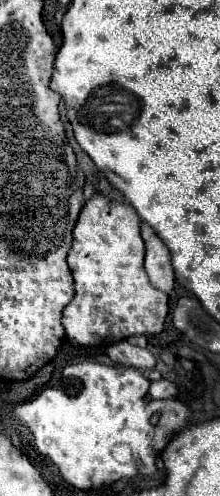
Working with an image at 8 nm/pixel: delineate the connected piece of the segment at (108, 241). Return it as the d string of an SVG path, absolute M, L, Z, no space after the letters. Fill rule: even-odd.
M93 196L85 202L73 230L73 246L67 256L77 288L73 302L63 314L63 326L69 340L79 342L81 346L111 346L133 334L159 334L163 330L169 312L169 296L149 282L143 268L145 244L139 234L139 224L141 220L137 212L127 202L111 202L103 196Z

